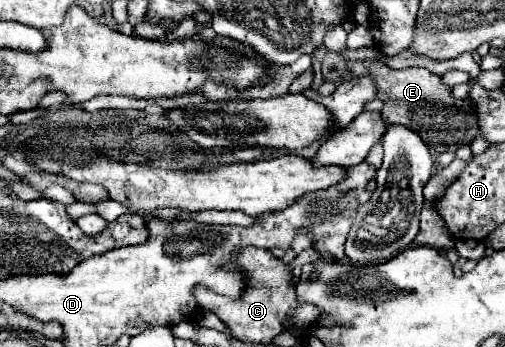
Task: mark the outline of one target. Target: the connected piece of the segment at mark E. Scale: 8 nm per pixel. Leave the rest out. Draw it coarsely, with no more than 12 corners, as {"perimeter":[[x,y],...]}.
{"perimeter":[[349,61],[371,75],[387,125],[403,123],[435,151],[479,135],[467,101],[421,67]]}

